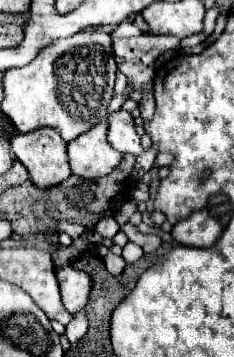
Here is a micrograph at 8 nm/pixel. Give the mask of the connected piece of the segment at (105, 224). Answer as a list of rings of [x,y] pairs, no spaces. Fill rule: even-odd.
[[[105,217],[105,219],[101,219],[101,221],[95,225],[95,231],[101,233],[103,237],[113,237],[113,235],[119,231],[119,225],[115,223],[113,217]]]

